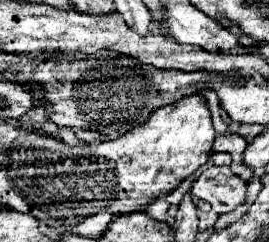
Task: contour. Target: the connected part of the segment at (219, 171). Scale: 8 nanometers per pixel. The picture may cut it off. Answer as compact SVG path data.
M208 167L190 191L194 197L212 205L218 215L230 213L246 203L246 181L236 177L230 167Z

